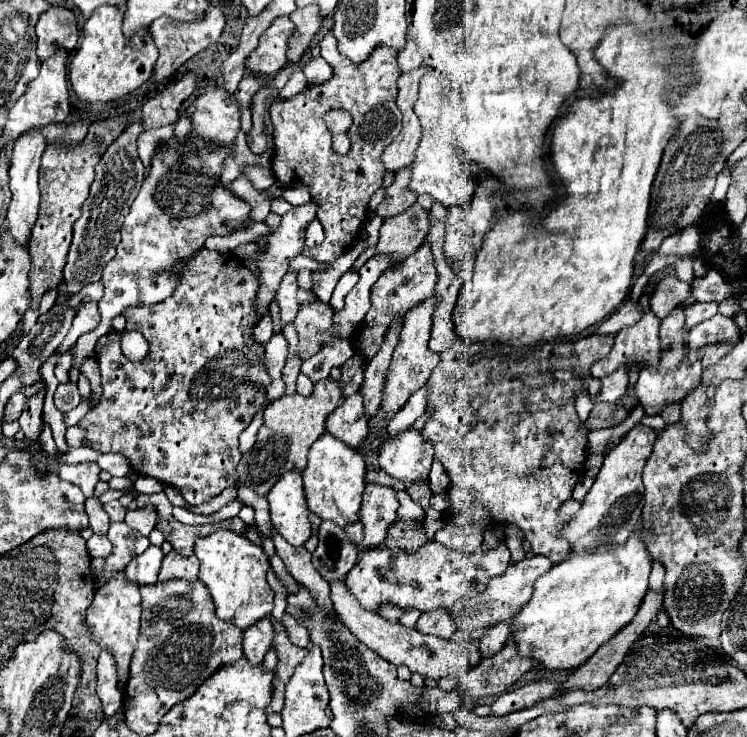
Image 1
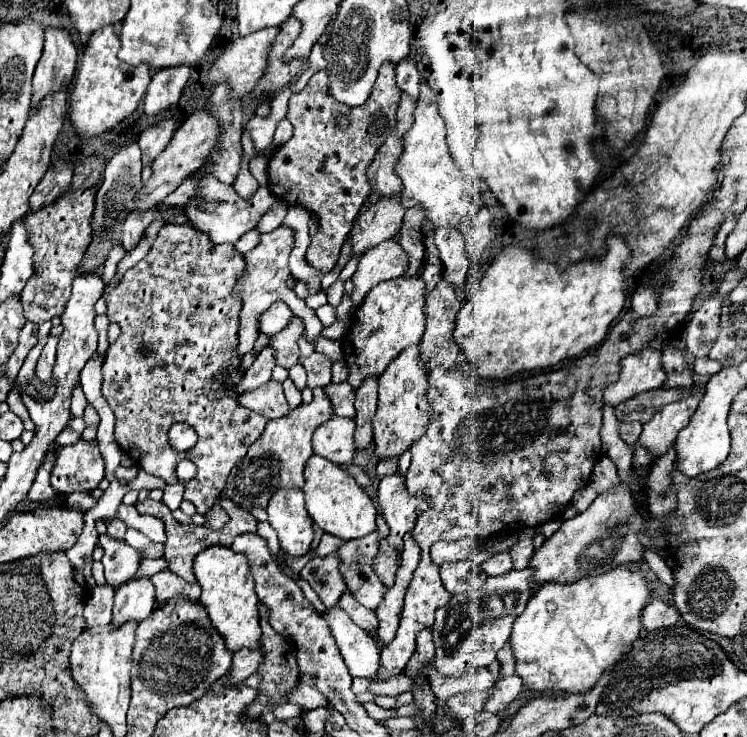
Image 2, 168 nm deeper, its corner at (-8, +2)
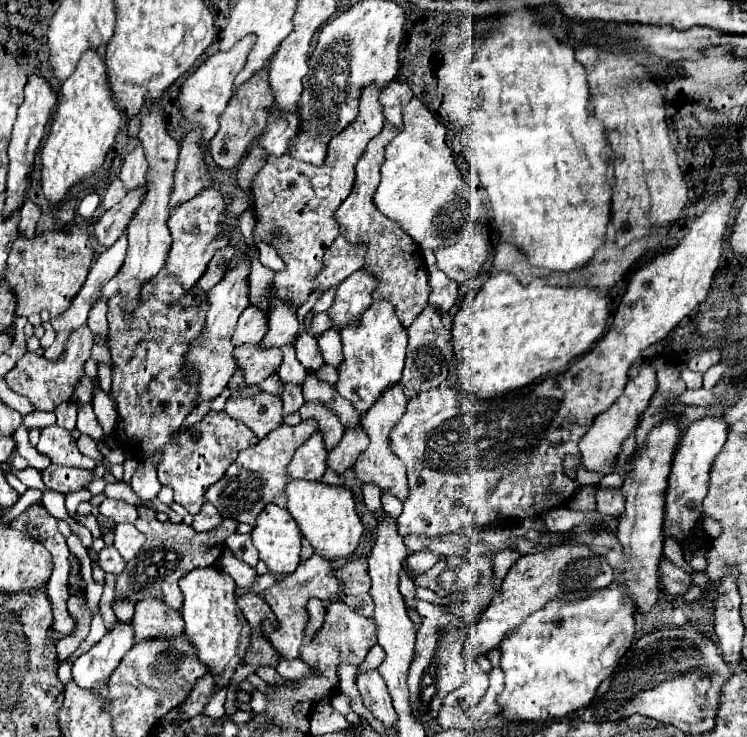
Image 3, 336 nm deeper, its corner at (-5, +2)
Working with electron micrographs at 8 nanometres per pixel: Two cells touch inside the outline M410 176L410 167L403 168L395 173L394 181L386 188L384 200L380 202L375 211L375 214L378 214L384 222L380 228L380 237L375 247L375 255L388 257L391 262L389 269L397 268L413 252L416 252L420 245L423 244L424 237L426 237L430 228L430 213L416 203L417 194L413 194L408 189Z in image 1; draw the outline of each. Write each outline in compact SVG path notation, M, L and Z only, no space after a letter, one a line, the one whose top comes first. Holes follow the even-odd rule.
M410 167L403 168L395 173L394 181L386 188L384 200L380 202L375 211L375 214L378 214L382 220L401 214L416 203L417 194L413 194L408 189L410 176Z
M414 203L408 210L392 216L392 218L387 218L383 222L380 228L378 244L375 247L375 255L388 257L391 262L389 269L397 268L423 244L424 237L426 237L430 228L430 213L422 209L418 203Z

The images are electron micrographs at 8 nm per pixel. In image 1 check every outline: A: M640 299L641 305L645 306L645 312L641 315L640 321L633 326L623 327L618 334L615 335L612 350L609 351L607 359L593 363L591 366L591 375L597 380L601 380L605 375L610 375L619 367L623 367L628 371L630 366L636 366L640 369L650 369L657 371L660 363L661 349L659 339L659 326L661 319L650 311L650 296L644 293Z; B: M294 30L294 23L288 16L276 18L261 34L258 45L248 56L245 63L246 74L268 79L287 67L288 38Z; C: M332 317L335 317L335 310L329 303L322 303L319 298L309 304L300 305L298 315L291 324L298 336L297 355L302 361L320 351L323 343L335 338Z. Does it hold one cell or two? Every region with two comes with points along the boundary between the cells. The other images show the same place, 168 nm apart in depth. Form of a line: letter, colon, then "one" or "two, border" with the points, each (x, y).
A: one
B: one
C: one

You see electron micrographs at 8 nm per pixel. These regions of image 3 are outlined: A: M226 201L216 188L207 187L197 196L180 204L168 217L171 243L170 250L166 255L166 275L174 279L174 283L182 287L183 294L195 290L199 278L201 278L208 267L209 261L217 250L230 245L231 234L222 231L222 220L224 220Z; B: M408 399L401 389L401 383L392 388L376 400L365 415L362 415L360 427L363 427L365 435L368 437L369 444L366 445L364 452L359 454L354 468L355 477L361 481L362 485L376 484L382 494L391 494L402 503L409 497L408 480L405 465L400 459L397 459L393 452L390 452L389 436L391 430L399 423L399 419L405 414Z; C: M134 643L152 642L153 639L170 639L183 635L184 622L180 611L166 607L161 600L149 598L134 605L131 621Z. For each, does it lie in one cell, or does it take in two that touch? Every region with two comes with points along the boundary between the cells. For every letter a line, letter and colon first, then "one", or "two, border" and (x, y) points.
A: one
B: one
C: one

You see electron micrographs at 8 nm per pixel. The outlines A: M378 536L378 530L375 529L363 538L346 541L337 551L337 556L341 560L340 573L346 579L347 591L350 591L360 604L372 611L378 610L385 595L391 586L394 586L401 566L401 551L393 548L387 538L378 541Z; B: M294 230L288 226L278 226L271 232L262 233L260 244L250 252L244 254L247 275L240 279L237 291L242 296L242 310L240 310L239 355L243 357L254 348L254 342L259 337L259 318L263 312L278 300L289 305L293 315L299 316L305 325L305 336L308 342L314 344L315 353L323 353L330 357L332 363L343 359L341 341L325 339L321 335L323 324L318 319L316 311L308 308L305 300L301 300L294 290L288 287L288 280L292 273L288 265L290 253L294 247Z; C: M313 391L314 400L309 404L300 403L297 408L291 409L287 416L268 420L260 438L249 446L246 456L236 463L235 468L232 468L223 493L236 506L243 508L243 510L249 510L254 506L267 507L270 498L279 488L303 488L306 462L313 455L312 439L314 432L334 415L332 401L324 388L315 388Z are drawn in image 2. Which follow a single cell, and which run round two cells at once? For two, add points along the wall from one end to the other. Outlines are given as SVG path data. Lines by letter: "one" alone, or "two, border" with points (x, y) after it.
A: two, border (379, 541), (378, 551), (372, 566), (375, 573), (388, 589)
B: one
C: one

